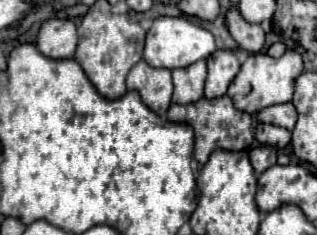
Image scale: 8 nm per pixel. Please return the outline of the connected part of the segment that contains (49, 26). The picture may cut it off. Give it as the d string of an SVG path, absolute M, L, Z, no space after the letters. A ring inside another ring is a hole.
M49 18L39 28L37 46L49 58L71 58L77 48L75 24L69 18Z

